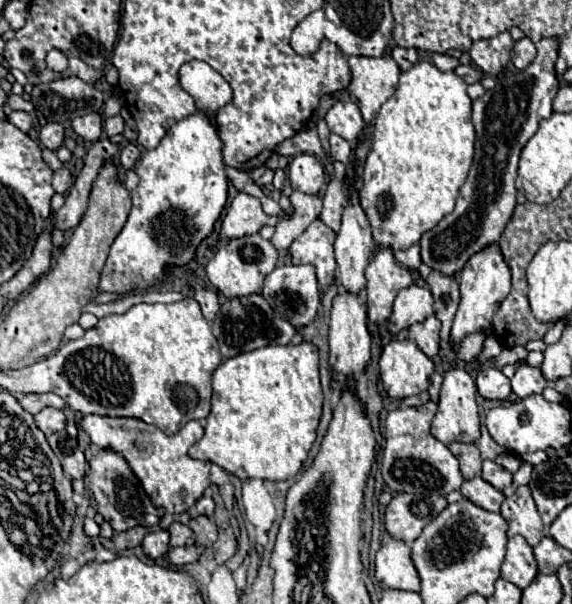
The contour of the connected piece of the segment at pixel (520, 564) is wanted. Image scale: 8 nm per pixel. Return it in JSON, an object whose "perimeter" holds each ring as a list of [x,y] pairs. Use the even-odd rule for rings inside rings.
{"perimeter":[[[523,536],[509,538],[507,554],[501,566],[501,578],[513,582],[519,588],[527,588],[537,576],[537,560],[533,556],[533,548],[527,544]]]}

